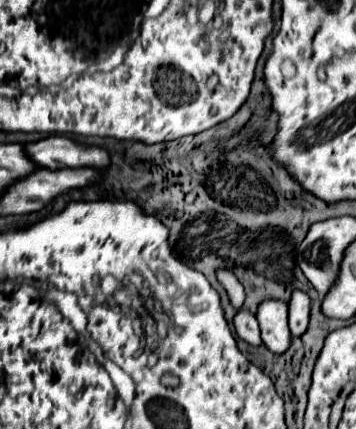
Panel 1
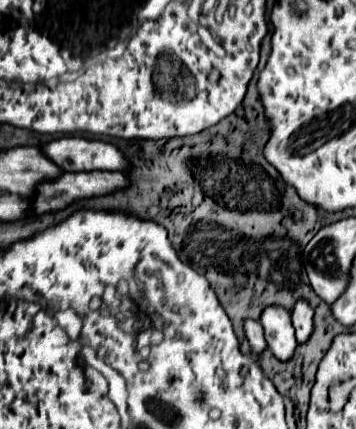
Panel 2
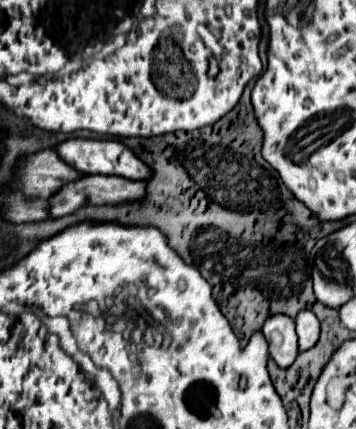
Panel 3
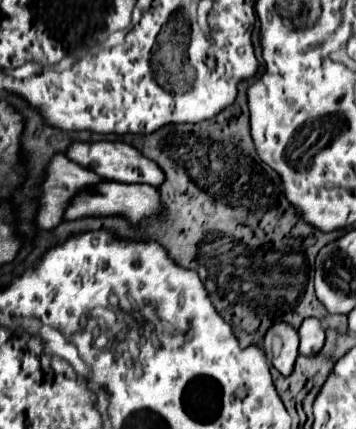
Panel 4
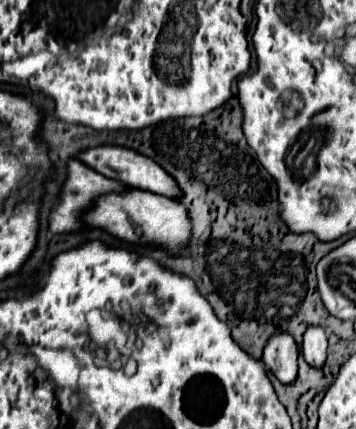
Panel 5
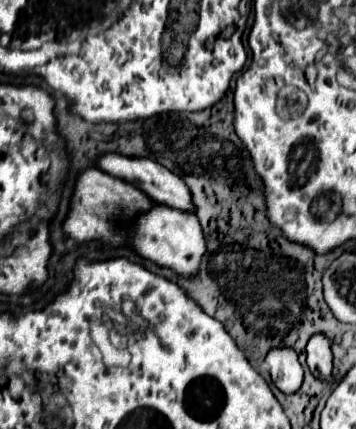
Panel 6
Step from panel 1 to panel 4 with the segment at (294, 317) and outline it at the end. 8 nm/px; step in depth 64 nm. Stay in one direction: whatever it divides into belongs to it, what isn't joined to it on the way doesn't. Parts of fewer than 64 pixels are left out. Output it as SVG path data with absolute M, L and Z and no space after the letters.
M316 318L304 320L298 330L298 336L300 336L300 354L304 354L304 356L316 356L316 352L320 352L320 348L324 346L324 340L326 340L324 328L322 328L320 320L316 320Z

